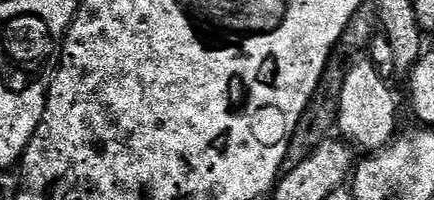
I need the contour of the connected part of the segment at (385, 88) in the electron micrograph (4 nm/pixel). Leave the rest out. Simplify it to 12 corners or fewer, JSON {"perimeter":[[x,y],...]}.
{"perimeter":[[369,60],[339,93],[337,130],[376,152],[396,137],[399,102]]}

